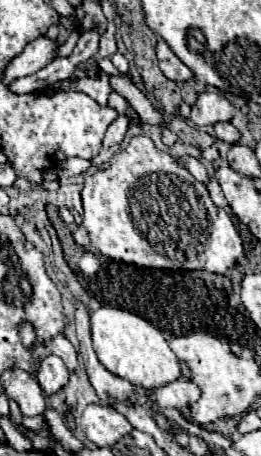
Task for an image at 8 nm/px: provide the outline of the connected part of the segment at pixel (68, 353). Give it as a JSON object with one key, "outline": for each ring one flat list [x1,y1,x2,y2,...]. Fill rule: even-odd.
{"outline":[[58,334,54,338,50,338,48,342,40,344,34,352,32,352,32,362,34,366,38,366,38,362,44,358,44,356,50,356,50,354,56,354,64,360,64,364,72,370,78,368,78,360,76,360,76,350,74,346,70,344,70,340,64,336,64,334]]}

